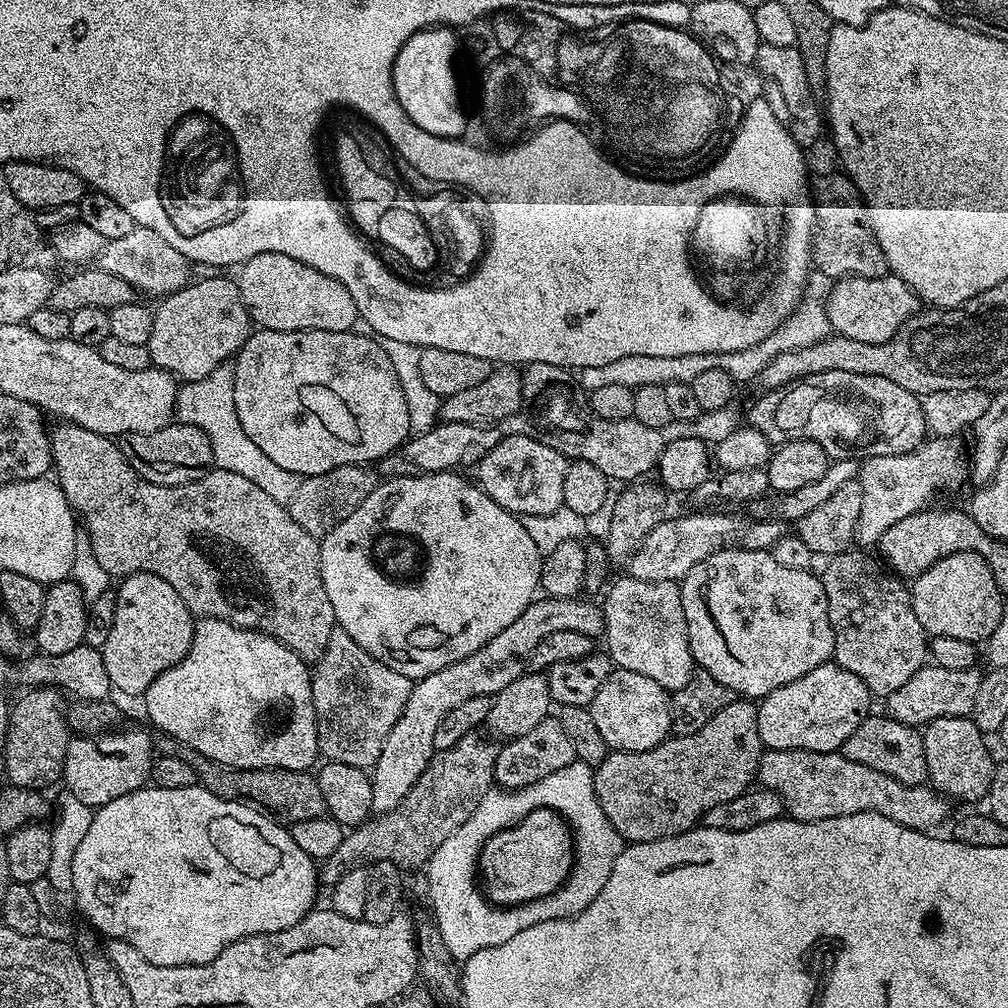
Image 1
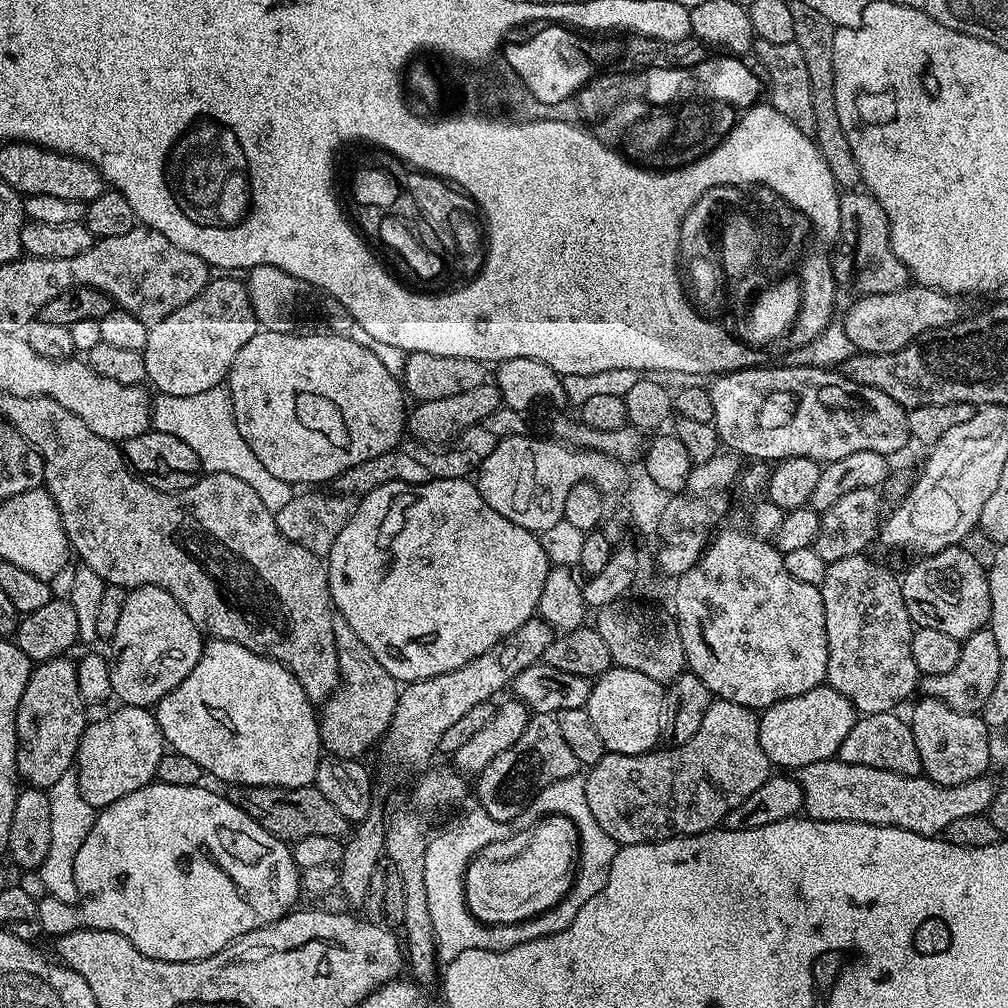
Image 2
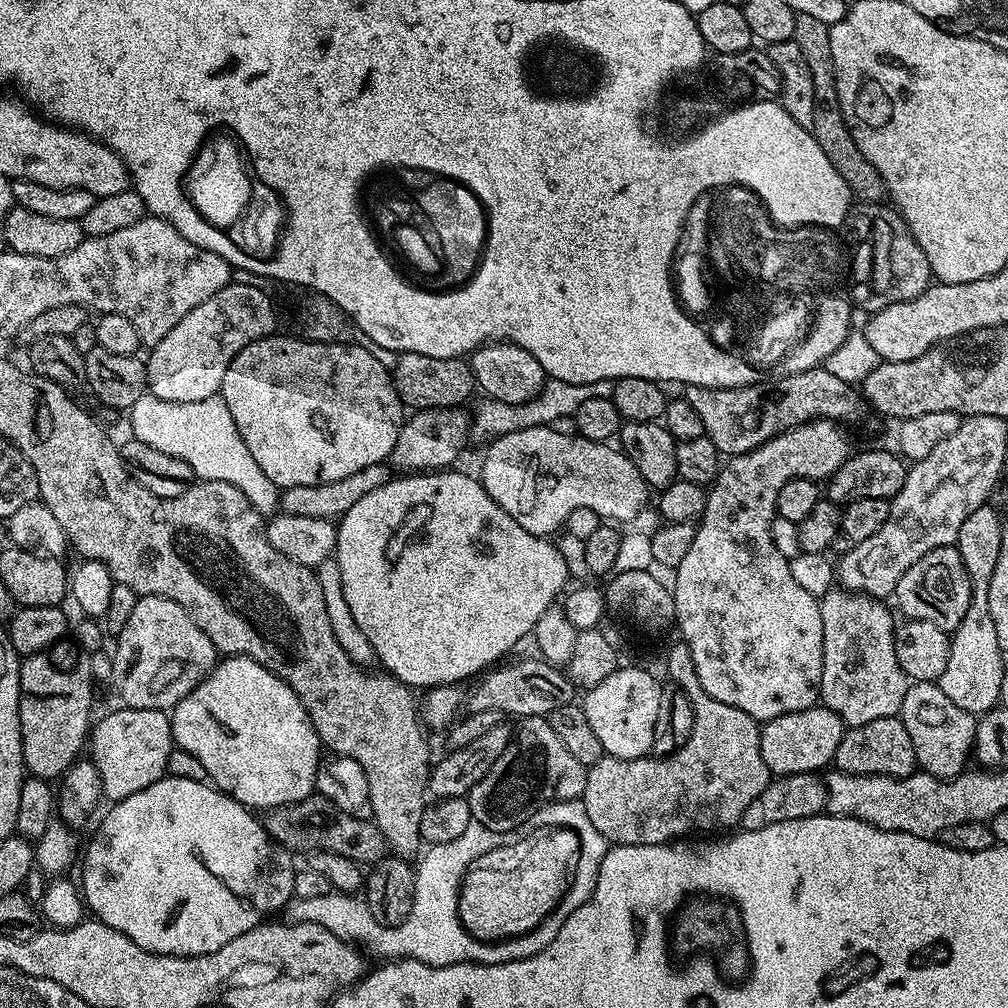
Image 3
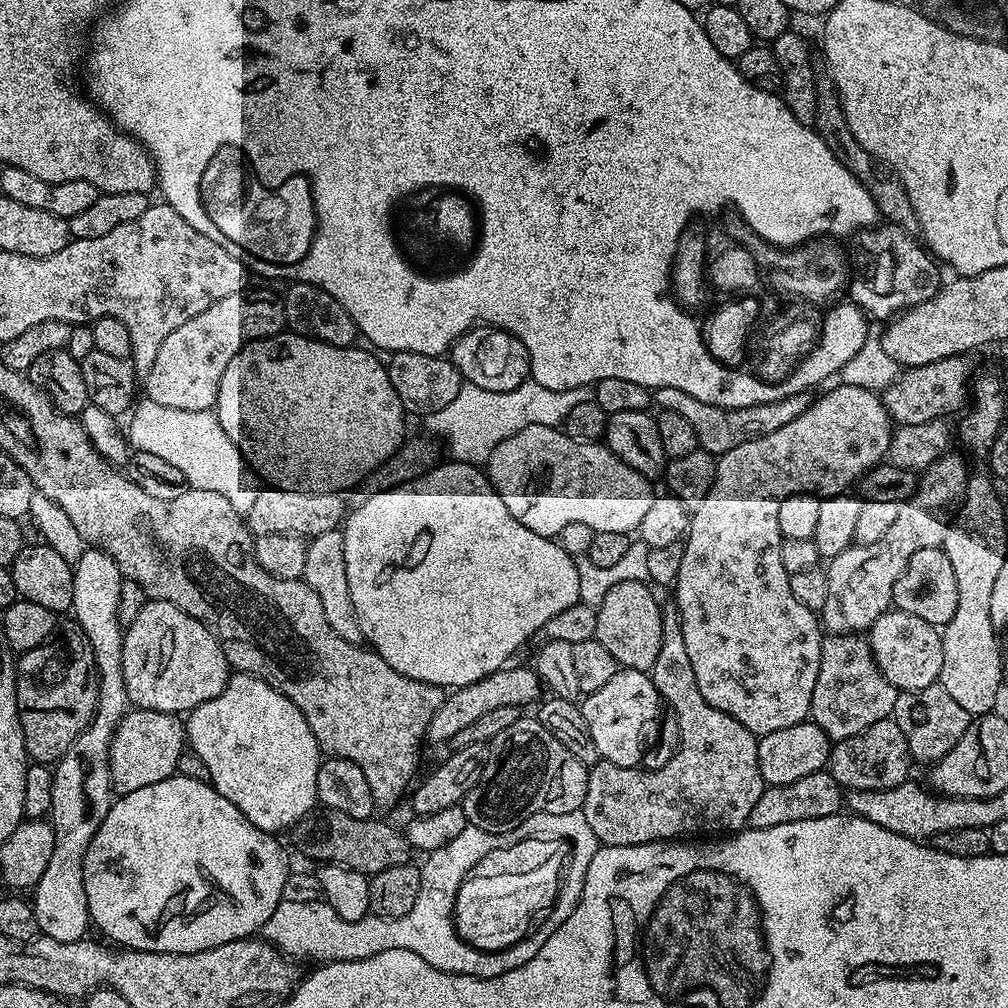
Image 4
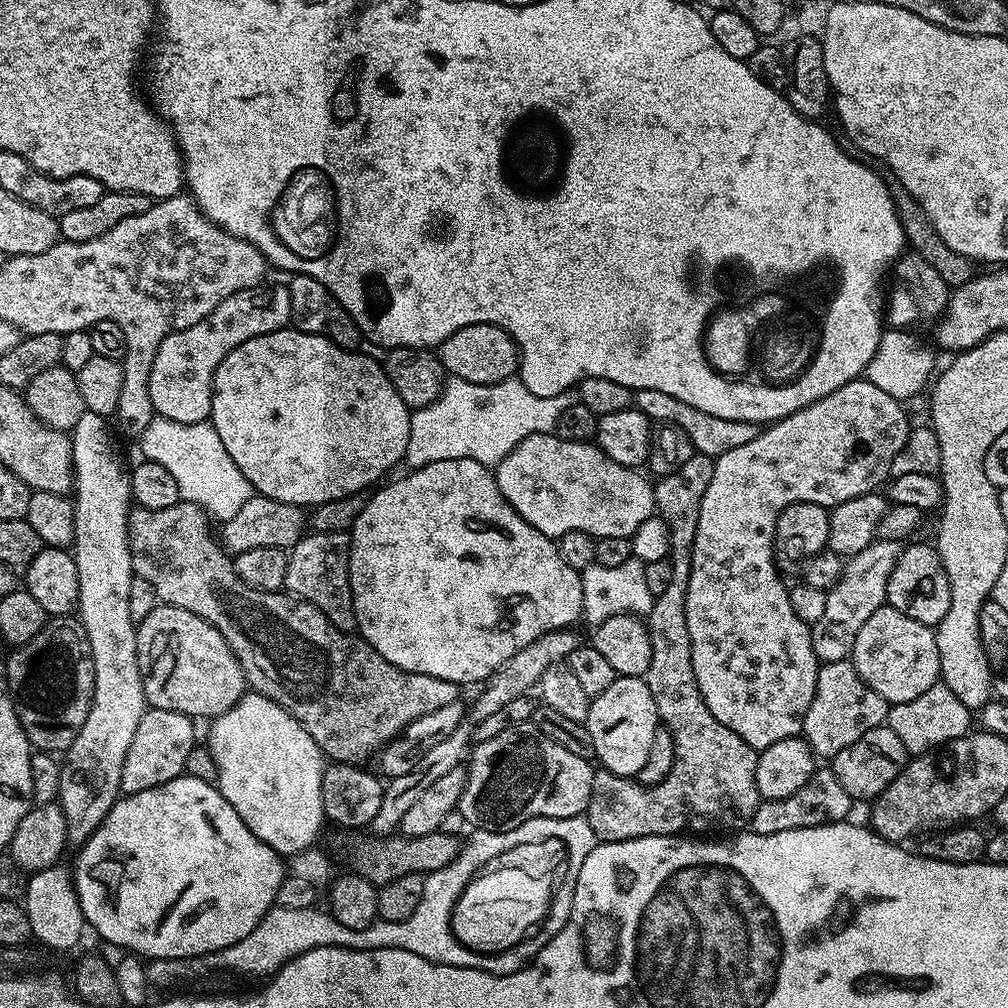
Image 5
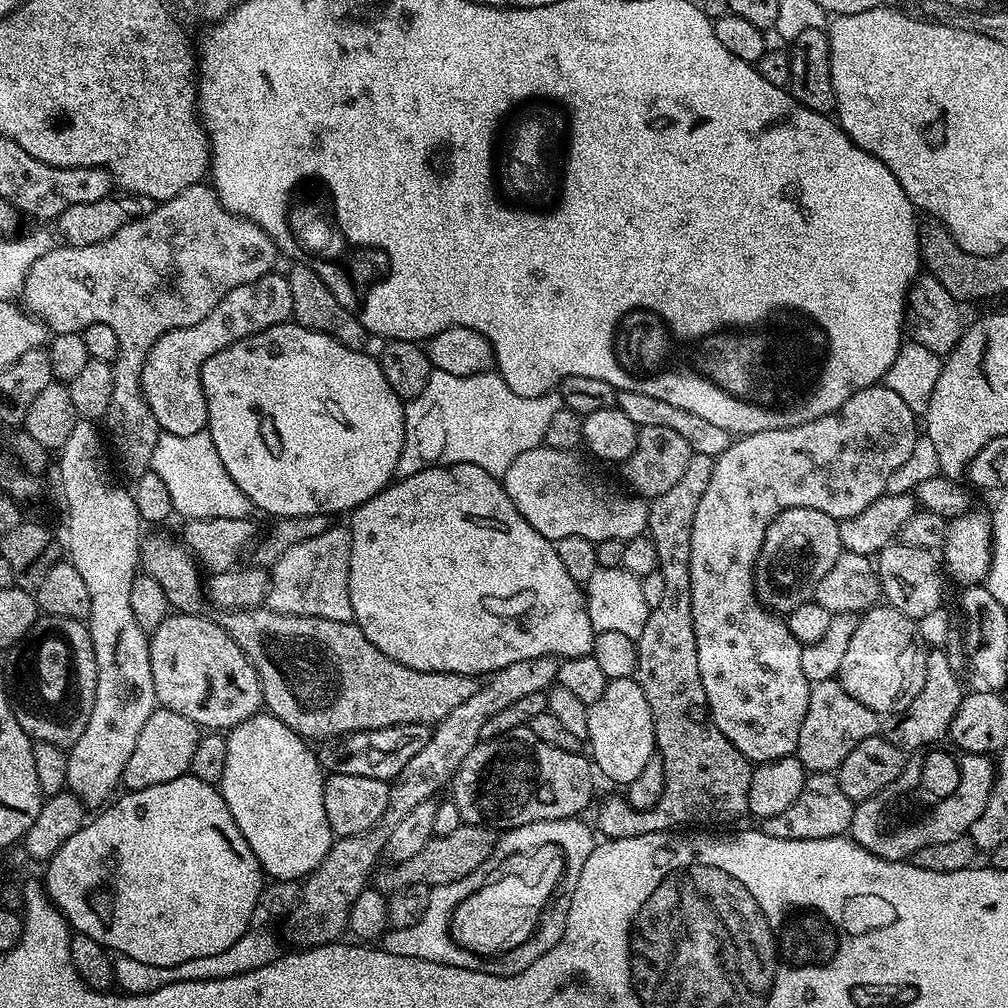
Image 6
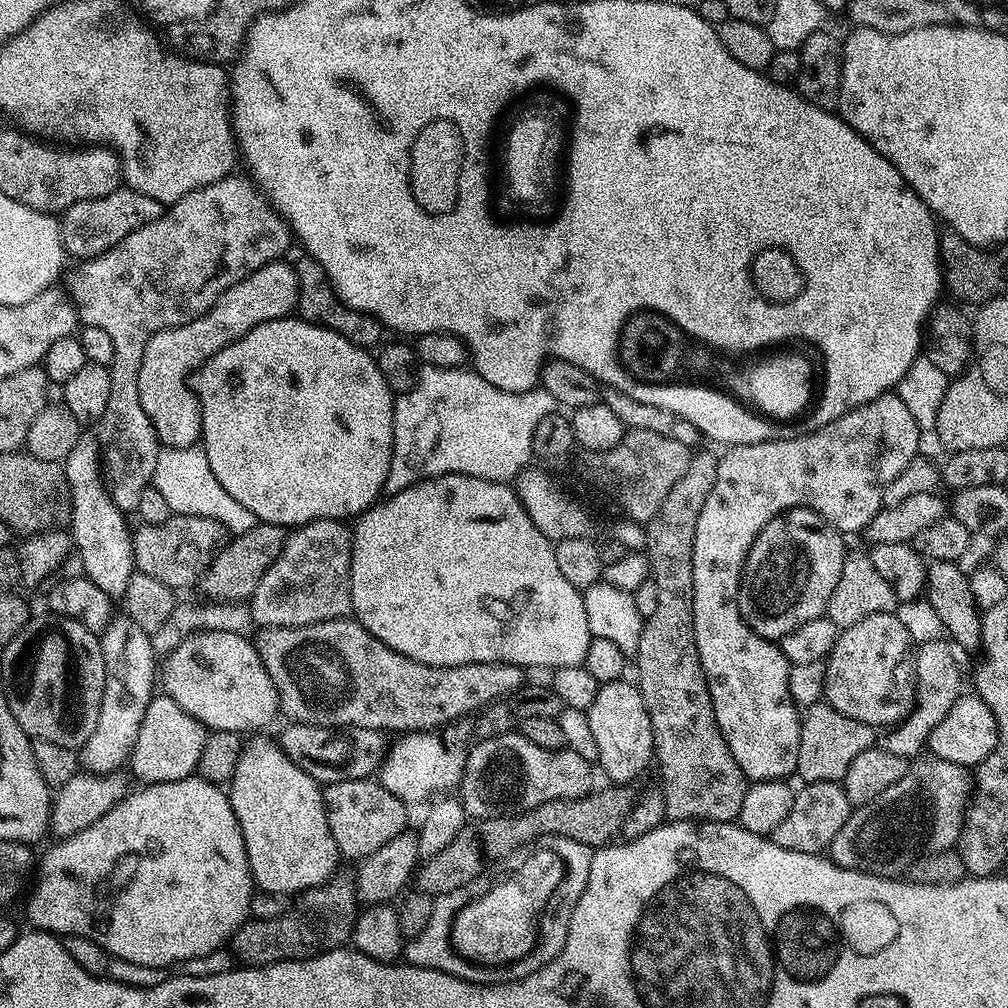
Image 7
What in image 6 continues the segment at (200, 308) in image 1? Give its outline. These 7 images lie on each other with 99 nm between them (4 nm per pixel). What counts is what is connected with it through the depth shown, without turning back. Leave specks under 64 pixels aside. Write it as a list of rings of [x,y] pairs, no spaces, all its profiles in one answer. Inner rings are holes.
[[[273,270],[254,282],[246,282],[246,286],[234,286],[234,290],[230,290],[230,294],[226,294],[226,298],[222,298],[222,302],[218,302],[202,322],[170,330],[150,346],[146,366],[142,366],[142,390],[161,433],[185,436],[207,429],[208,411],[200,381],[206,358],[214,358],[218,350],[226,350],[226,346],[248,336],[257,336],[270,326],[292,320],[294,298],[290,298],[290,282],[287,275],[280,273],[279,276],[278,273]]]

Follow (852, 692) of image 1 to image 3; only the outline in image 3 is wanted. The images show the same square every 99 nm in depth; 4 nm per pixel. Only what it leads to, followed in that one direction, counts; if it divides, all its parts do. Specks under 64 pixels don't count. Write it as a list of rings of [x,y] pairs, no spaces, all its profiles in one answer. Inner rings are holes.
[[[813,706],[794,714],[784,714],[782,718],[763,721],[760,730],[762,762],[766,762],[773,777],[803,772],[819,773],[820,768],[827,769],[835,761],[845,731],[846,726],[840,719],[823,706]]]

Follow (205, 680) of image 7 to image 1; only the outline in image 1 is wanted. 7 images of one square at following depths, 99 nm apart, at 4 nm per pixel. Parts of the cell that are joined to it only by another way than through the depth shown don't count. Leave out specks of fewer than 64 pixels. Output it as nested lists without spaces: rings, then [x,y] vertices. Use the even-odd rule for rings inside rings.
[[[135,572],[123,577],[115,589],[116,605],[114,606],[114,626],[106,638],[104,647],[100,649],[102,658],[106,662],[106,674],[110,674],[110,682],[118,693],[125,692],[128,696],[143,697],[145,690],[170,666],[182,662],[192,645],[192,633],[194,631],[194,617],[182,602],[178,590],[166,582],[166,578],[158,578],[158,574],[149,572]]]

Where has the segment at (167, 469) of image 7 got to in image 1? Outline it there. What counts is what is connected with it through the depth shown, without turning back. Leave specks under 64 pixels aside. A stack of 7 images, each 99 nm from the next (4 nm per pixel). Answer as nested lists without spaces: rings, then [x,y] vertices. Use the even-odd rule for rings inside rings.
[[[231,363],[219,364],[217,368],[210,370],[210,374],[206,374],[206,378],[181,383],[176,394],[175,419],[179,423],[202,430],[202,434],[210,438],[210,450],[214,450],[215,467],[230,470],[230,474],[238,474],[249,482],[254,482],[254,486],[259,486],[265,494],[270,494],[270,498],[274,498],[282,505],[287,506],[294,498],[301,477],[295,476],[290,470],[282,470],[282,466],[277,466],[271,458],[266,458],[266,454],[262,454],[262,450],[258,450],[258,446],[250,442],[246,430],[242,430],[242,422],[238,422],[238,406],[234,406],[234,367]]]

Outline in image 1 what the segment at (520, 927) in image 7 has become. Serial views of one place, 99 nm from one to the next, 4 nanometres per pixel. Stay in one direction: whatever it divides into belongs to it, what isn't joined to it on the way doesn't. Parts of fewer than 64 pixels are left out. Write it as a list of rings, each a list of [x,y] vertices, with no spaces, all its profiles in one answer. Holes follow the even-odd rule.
[[[549,808],[530,810],[526,818],[522,818],[513,828],[503,828],[498,834],[494,834],[484,844],[480,851],[478,876],[482,881],[482,891],[493,904],[497,906],[511,906],[525,904],[531,900],[542,898],[546,894],[554,894],[564,885],[569,874],[572,873],[574,859],[574,841],[572,829],[568,827],[568,821],[559,812]]]

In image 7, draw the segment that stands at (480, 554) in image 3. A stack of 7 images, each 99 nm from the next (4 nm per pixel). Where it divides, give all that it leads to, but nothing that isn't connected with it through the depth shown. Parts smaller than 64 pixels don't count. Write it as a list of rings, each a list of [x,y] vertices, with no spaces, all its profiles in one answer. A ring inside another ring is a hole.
[[[455,472],[445,476],[435,476],[429,480],[420,480],[414,486],[398,494],[388,496],[361,512],[355,521],[352,534],[352,561],[350,562],[350,594],[352,595],[352,616],[374,638],[378,638],[390,650],[414,658],[430,666],[462,666],[463,664],[516,664],[519,668],[548,668],[555,670],[562,666],[584,664],[587,648],[593,635],[586,618],[586,606],[581,589],[570,586],[566,578],[558,571],[558,562],[554,562],[554,544],[547,540],[530,522],[524,504],[517,489],[499,480],[483,480],[473,476],[463,476]]]

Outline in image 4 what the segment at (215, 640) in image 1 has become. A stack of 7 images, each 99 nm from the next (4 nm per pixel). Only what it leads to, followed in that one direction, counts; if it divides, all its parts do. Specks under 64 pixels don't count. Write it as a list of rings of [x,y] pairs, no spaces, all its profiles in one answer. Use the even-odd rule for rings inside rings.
[[[229,675],[228,685],[222,690],[222,694],[218,694],[218,698],[212,698],[210,702],[202,702],[202,706],[193,708],[191,712],[187,713],[186,744],[190,751],[202,758],[203,763],[207,765],[207,769],[210,770],[210,783],[213,788],[218,790],[218,794],[222,794],[222,798],[234,802],[234,806],[238,806],[238,810],[242,810],[242,814],[246,814],[246,818],[250,822],[254,822],[254,826],[258,826],[263,832],[280,834],[283,828],[284,831],[290,830],[303,816],[308,815],[317,807],[316,787],[318,786],[318,770],[322,763],[322,753],[318,742],[314,738],[306,718],[302,718],[302,710],[298,710],[298,706],[294,706],[294,702],[290,702],[290,698],[278,694],[278,690],[274,690],[274,686],[262,682],[257,676]]]

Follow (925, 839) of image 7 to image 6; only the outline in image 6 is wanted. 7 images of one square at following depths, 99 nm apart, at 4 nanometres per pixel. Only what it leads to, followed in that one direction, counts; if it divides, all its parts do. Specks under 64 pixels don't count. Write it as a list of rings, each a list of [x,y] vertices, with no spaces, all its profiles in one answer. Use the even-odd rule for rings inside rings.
[[[932,746],[927,750],[917,750],[911,753],[907,757],[902,774],[898,778],[894,778],[894,782],[890,782],[890,786],[886,786],[881,792],[870,797],[869,800],[861,800],[856,804],[850,836],[858,846],[870,850],[870,854],[874,854],[878,858],[907,861],[918,850],[922,850],[922,846],[934,846],[934,842],[954,842],[954,838],[971,833],[972,823],[976,821],[978,814],[982,814],[982,810],[986,810],[986,802],[990,802],[990,794],[996,781],[996,770],[993,761],[988,756],[983,756],[982,754],[961,752],[959,750],[952,751],[953,753],[943,752],[942,749],[943,747],[940,746]]]

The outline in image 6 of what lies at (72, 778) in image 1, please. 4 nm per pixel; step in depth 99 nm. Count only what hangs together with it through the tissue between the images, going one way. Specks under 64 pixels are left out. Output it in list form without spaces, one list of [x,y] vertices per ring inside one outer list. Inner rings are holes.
[[[157,707],[150,718],[146,718],[138,742],[134,742],[134,754],[130,754],[130,762],[126,762],[122,777],[123,787],[137,792],[146,790],[146,786],[162,786],[162,782],[174,782],[174,778],[189,775],[191,758],[201,737],[201,729],[190,722],[190,718],[174,714],[174,710],[169,708]]]

